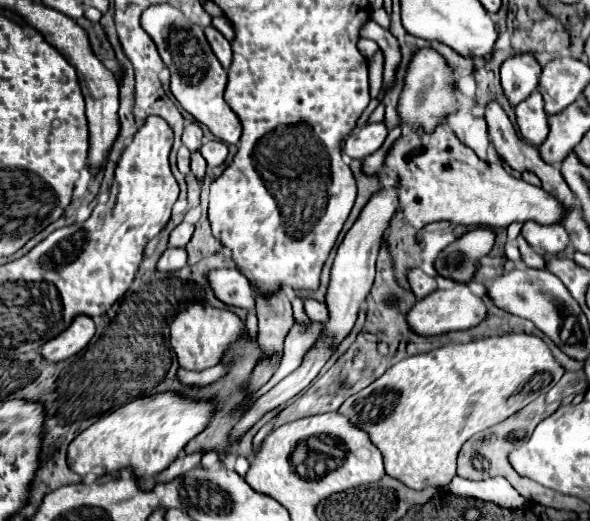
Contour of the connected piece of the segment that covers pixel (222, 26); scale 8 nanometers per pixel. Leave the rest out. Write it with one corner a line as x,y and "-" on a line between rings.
216,17
216,19
212,19
212,25
228,39
228,41
232,41
234,39
234,27
232,27
232,23
228,21
228,17

